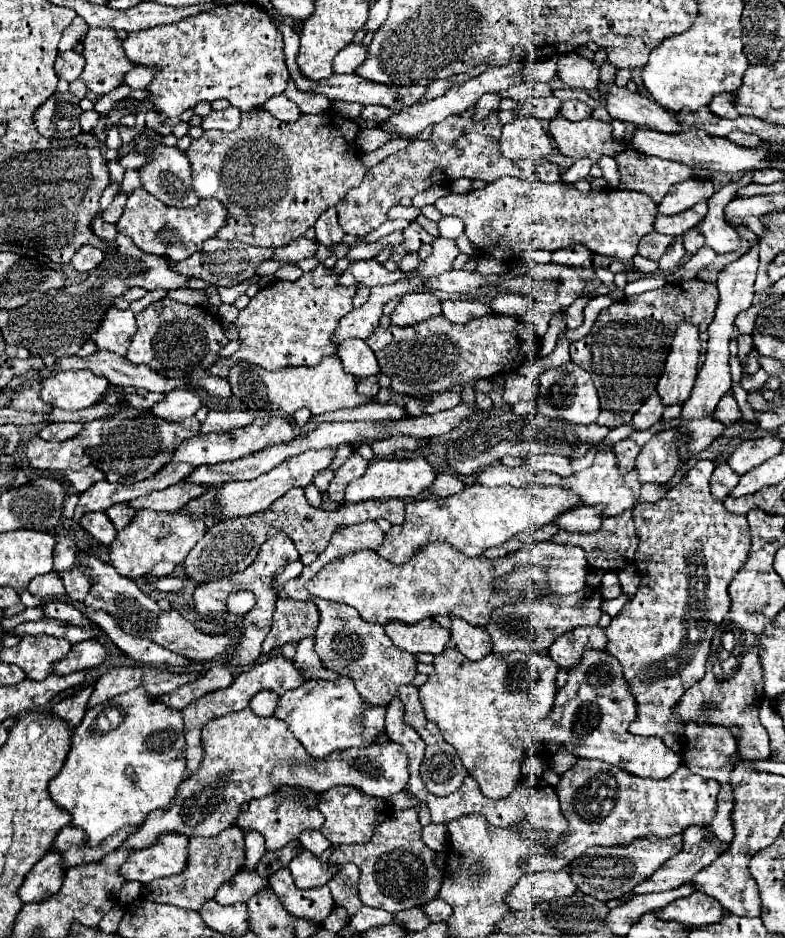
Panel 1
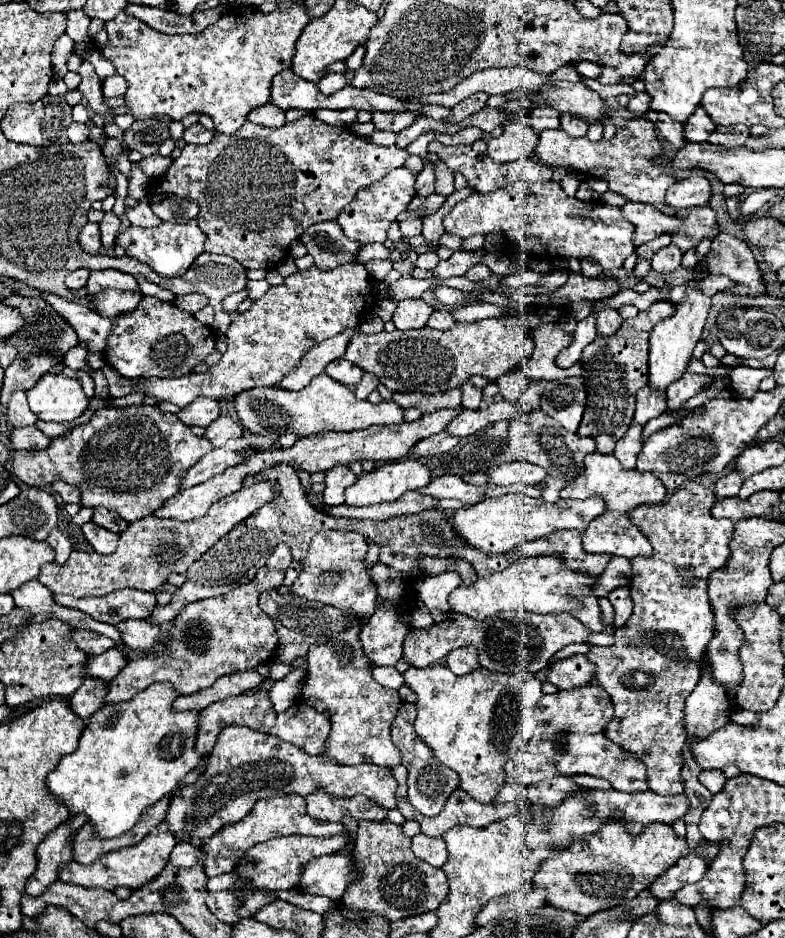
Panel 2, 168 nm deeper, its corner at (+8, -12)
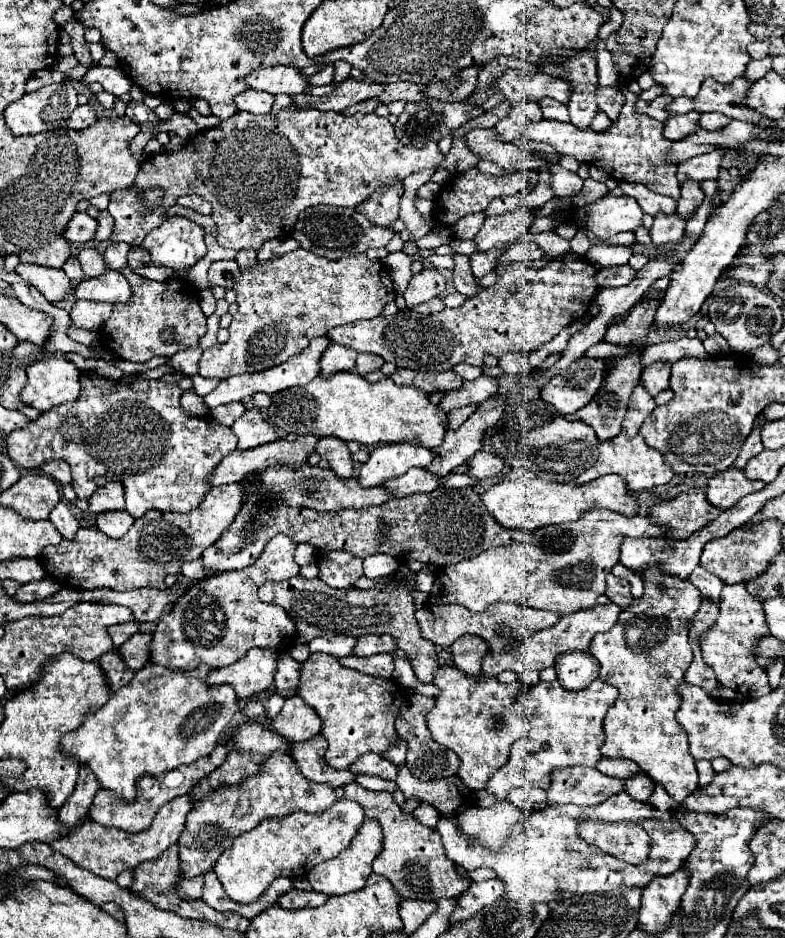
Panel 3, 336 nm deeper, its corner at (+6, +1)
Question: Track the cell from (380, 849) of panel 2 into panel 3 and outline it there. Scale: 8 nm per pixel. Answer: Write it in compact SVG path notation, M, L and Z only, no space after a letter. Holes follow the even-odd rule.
M358 783L344 787L344 797L362 805L366 817L374 819L382 827L382 851L372 863L372 871L386 877L402 899L438 901L442 897L458 897L470 887L470 879L462 879L456 873L456 865L446 857L436 829L420 825L410 813L404 813L392 793L368 791Z

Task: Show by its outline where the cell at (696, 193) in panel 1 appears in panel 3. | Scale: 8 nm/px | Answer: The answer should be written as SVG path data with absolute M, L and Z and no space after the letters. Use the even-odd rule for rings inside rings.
M712 151L712 153L698 155L698 157L692 157L684 163L680 163L678 171L676 171L678 183L684 183L684 181L702 183L708 179L716 179L718 169L720 169L720 157L722 157L722 151Z

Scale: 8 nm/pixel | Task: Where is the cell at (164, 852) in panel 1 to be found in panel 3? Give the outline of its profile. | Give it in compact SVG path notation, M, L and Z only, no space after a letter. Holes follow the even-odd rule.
M188 795L176 797L172 803L166 803L164 807L160 807L160 811L154 815L152 825L140 833L128 833L122 829L110 829L110 827L102 827L92 821L84 821L68 837L52 841L50 847L52 851L60 851L64 857L68 857L78 867L92 871L98 877L114 881L122 871L134 869L144 861L158 859L172 843L176 843L180 839L180 833L184 831L186 815L190 809L192 809L192 803Z

